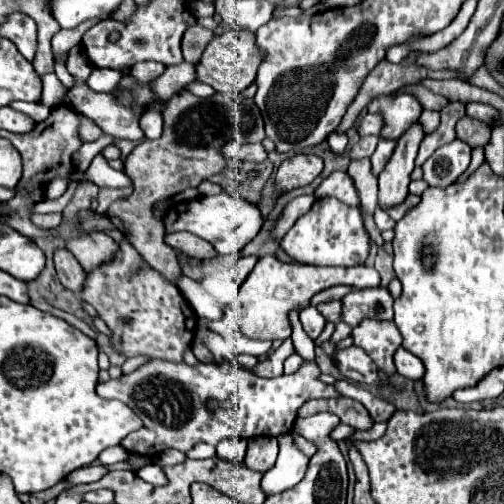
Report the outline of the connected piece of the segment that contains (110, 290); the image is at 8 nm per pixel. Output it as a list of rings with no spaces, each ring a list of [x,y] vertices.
[[[121,240],[119,254],[109,262],[87,272],[85,286],[81,290],[81,300],[91,304],[101,320],[113,332],[111,340],[117,352],[127,358],[137,354],[147,354],[149,358],[181,362],[183,350],[191,346],[193,330],[197,326],[197,316],[187,304],[177,286],[163,280],[157,270],[149,270],[147,262],[139,258],[137,250]]]

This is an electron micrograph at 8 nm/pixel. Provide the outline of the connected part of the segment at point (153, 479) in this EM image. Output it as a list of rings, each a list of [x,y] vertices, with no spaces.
[[[152,463],[149,466],[143,466],[137,474],[149,484],[155,484],[155,486],[163,486],[165,484],[165,474],[163,474],[163,470],[159,468],[158,464]]]

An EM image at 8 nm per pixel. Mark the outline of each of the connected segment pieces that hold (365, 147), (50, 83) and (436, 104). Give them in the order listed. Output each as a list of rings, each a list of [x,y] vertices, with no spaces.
[[[367,136],[367,138],[361,138],[349,152],[349,158],[351,160],[359,160],[359,158],[369,158],[373,154],[377,146],[377,136]]]
[[[45,74],[41,76],[43,85],[43,98],[39,104],[49,106],[49,108],[57,108],[63,102],[63,94],[67,94],[63,90],[63,84],[59,82],[59,78],[55,74]]]
[[[420,84],[403,86],[403,88],[400,88],[392,94],[399,94],[399,92],[409,92],[410,94],[413,94],[426,110],[440,111],[449,103],[445,97],[434,94]]]

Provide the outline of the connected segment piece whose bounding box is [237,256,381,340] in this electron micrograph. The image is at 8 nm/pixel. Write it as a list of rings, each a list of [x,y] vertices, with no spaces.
[[[265,256],[257,260],[253,272],[249,274],[247,282],[243,284],[237,296],[239,304],[243,306],[241,330],[249,338],[257,338],[257,340],[285,340],[291,336],[291,324],[287,320],[289,310],[297,306],[305,306],[313,298],[313,294],[337,284],[347,284],[355,288],[373,288],[379,286],[379,282],[381,282],[379,272],[371,266],[323,268],[323,266],[283,262],[277,256]]]

